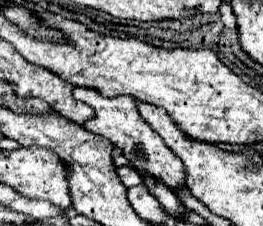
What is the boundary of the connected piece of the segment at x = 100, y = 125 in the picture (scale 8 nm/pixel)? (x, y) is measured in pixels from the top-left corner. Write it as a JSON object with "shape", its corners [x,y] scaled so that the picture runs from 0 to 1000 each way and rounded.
{"shape":[[[289,381],[281,389],[281,434],[304,442],[304,451],[342,460],[357,478],[357,522],[319,540],[319,566],[335,584],[357,584],[357,593],[380,593],[380,602],[411,611],[433,646],[449,646],[471,673],[471,690],[494,699],[502,735],[532,770],[578,770],[578,779],[608,788],[624,814],[639,814],[646,832],[669,832],[669,823],[700,814],[700,735],[692,735],[684,699],[669,699],[669,681],[654,681],[654,664],[616,619],[616,602],[601,602],[563,558],[563,540],[517,496],[510,442],[494,425],[403,434],[373,398]]]}

